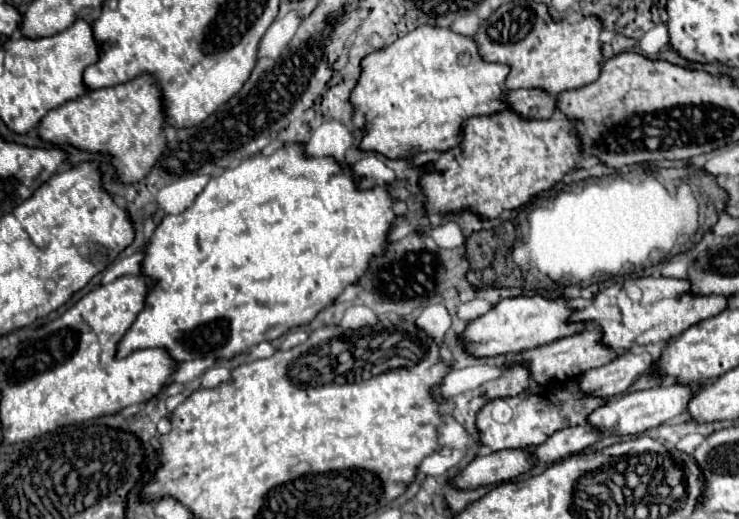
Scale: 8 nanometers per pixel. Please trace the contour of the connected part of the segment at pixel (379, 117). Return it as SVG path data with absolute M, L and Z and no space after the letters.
M421 25L399 37L389 47L373 51L363 57L361 75L351 91L351 107L365 115L361 151L375 151L387 159L405 159L419 151L447 151L461 141L461 125L469 117L493 115L507 109L503 101L503 81L509 75L507 65L485 63L477 55L477 45L471 37L457 35L445 27Z

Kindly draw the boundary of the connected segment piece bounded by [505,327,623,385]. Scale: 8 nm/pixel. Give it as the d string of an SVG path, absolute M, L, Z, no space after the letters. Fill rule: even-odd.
M589 327L585 331L579 331L575 335L569 335L569 337L563 337L563 339L557 339L555 343L549 343L549 345L543 345L543 347L535 347L535 349L529 349L525 353L511 353L511 355L505 355L505 365L511 367L513 363L515 365L523 365L527 367L529 371L529 379L533 383L539 383L539 385L545 385L545 383L551 383L551 381L569 381L573 379L575 375L587 371L587 369L593 369L593 367L601 367L605 363L609 363L611 359L615 359L617 355L621 355L623 351L613 351L609 347L605 347L601 343L601 331L597 327Z

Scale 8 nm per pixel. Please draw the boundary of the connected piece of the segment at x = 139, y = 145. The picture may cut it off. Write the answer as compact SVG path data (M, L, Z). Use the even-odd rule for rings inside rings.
M141 75L115 87L89 91L83 97L49 111L37 125L39 139L53 143L55 147L71 145L89 153L111 155L117 181L127 185L141 181L151 171L165 147L163 131L161 89L149 75Z

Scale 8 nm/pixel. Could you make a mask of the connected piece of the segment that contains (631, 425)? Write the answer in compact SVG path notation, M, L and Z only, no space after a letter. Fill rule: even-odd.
M665 383L647 391L629 393L623 397L617 397L613 401L603 403L603 407L597 407L589 417L587 423L597 429L599 433L611 433L611 435L633 435L633 433L645 433L651 427L661 425L667 419L673 419L677 415L683 415L687 409L687 401L693 397L695 389L685 387L679 383Z

